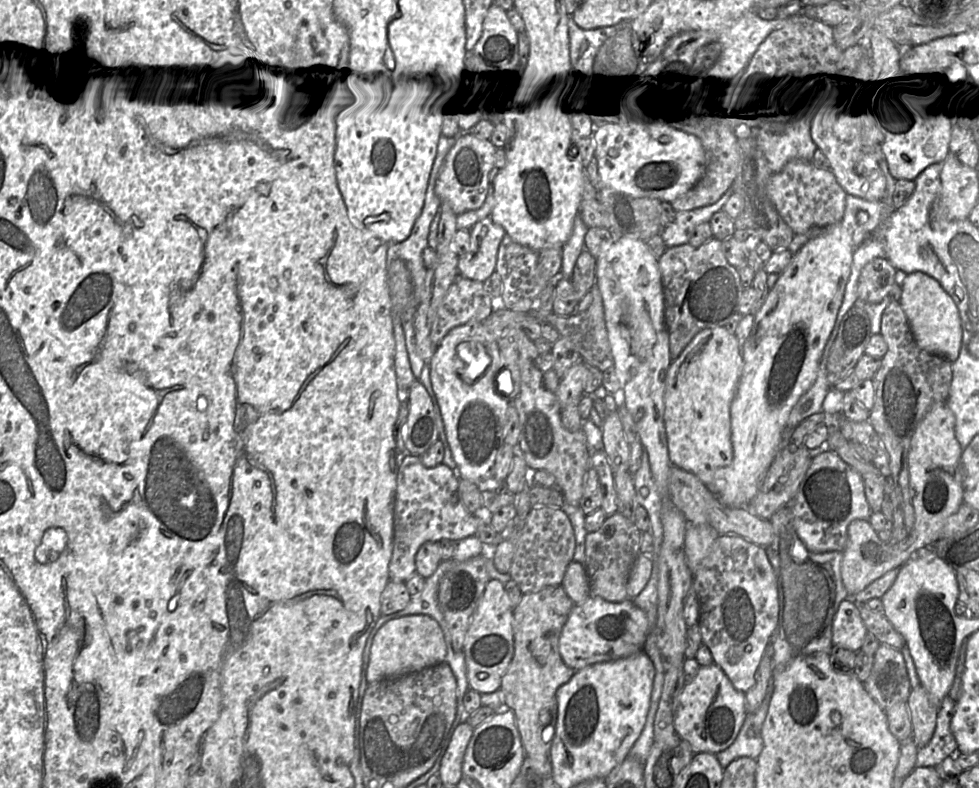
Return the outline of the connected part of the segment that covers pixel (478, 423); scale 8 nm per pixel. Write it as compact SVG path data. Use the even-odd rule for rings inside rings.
M471 321L451 329L436 348L430 361L431 382L442 413L445 433L451 448L453 459L457 465L456 473L459 478L464 478L474 483L490 483L493 480L493 467L497 453L504 445L504 428L507 422L507 413L512 404L496 388L496 375L504 367L498 344L494 336L486 329L482 322ZM463 342L481 343L489 356L491 363L485 373L473 384L467 384L461 379L465 364L458 357L457 346Z

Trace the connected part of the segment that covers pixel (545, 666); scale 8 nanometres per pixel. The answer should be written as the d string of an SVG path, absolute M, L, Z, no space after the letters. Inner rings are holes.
M557 585L549 586L536 592L523 594L519 604L514 607L513 610L514 653L502 678L500 691L503 696L504 704L512 710L515 715L516 725L525 755L538 761L544 761L550 757L550 747L557 720L557 689L567 683L576 672L563 662L558 650L562 627L573 606L574 603L568 597L564 588L561 585ZM541 712L549 712L552 715L551 723L545 727L539 722Z

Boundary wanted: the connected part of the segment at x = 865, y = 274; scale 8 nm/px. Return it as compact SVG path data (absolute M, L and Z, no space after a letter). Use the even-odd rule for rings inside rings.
M890 255L871 260L862 270L858 285L858 298L877 303L892 295L897 285L898 268Z

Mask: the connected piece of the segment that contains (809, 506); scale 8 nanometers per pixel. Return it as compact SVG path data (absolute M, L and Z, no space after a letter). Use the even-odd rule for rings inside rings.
M829 448L813 452L811 465L796 494L787 506L790 509L792 523L797 535L806 547L813 552L843 552L848 541L848 526L850 523L856 519L869 520L873 512L866 498L864 477Z

